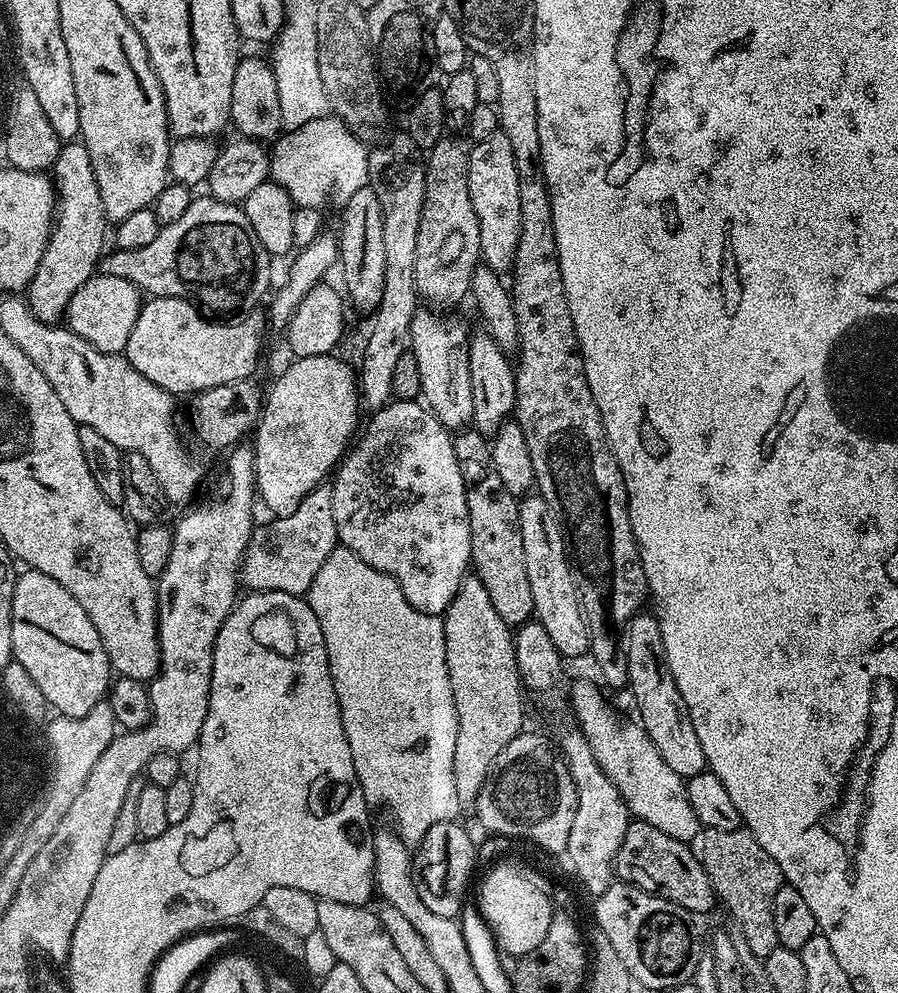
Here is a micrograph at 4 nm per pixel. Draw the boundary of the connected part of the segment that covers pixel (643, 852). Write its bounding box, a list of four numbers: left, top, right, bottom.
[614,819,717,914]

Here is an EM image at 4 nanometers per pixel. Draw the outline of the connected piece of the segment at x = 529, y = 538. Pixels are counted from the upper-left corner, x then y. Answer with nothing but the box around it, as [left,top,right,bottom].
[519,494,590,658]

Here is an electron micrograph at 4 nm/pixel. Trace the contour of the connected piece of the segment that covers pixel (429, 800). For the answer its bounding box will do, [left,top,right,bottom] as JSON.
[306,546,462,846]

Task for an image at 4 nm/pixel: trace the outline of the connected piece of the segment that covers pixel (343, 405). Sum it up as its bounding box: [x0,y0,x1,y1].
[252,353,362,517]

